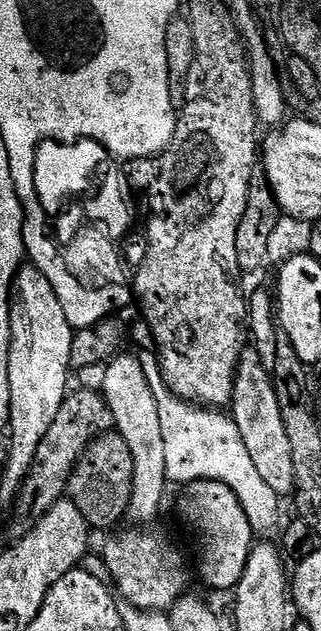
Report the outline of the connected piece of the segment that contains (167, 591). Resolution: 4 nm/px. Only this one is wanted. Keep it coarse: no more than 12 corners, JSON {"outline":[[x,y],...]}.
{"outline":[[150,530],[114,536],[106,570],[125,603],[169,613],[186,556]]}

